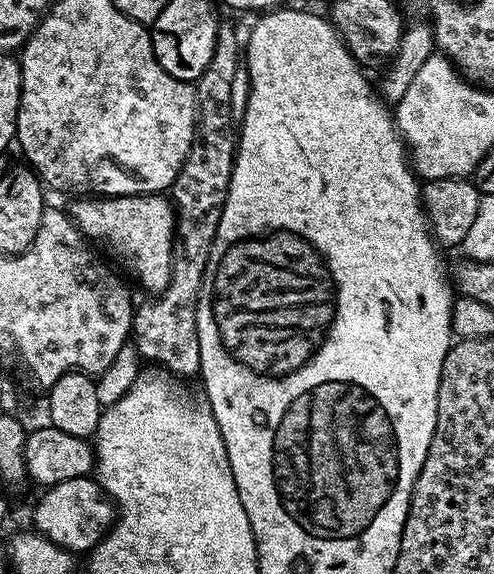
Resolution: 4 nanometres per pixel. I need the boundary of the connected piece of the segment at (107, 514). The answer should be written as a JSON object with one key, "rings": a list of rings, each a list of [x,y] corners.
{"rings":[[[92,476],[67,479],[67,483],[48,486],[42,493],[45,494],[38,499],[37,506],[33,509],[32,528],[61,549],[67,549],[74,555],[88,554],[89,550],[94,549],[108,535],[110,527],[113,526],[115,506],[101,489],[101,484]]]}

